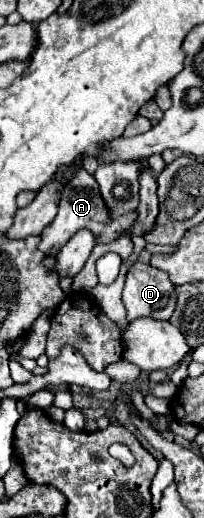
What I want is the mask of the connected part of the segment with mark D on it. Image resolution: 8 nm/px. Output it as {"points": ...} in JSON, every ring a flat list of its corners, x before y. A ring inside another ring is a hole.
{"points":[[138,260,126,272,122,302,126,306,128,320,138,316,170,320,176,310,176,286,168,272]]}

